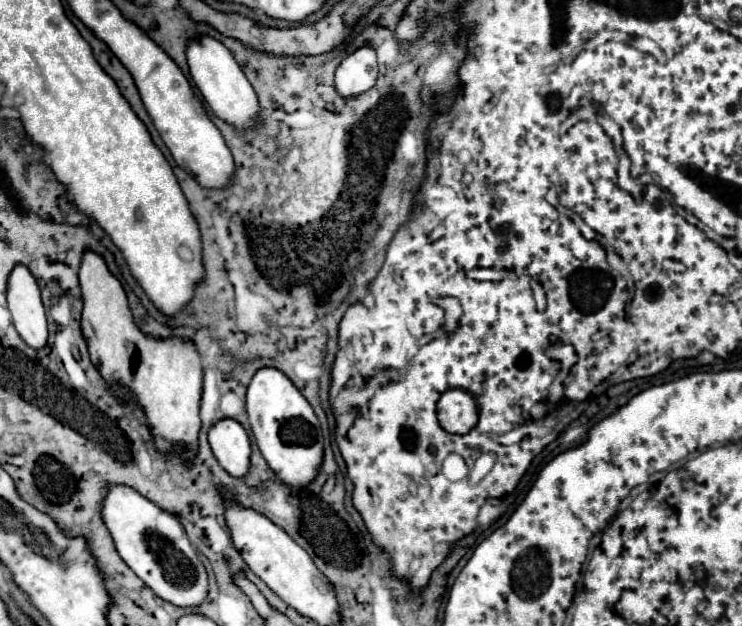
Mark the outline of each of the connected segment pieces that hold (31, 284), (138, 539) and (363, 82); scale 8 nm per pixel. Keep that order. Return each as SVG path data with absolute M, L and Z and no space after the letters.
M17 264L11 272L7 302L9 302L13 326L17 328L23 342L35 350L43 348L49 336L47 318L41 304L39 286L23 264Z
M109 486L103 502L103 520L123 562L163 600L175 606L201 606L207 600L209 580L205 566L187 540L177 516L161 510L129 486Z
M361 46L347 56L335 72L335 88L343 98L355 98L375 86L377 80L377 56L371 46Z

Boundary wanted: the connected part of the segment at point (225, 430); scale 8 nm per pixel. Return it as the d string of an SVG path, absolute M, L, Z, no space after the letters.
M231 418L217 422L209 430L209 444L219 464L233 476L241 478L249 472L251 442L245 428Z

